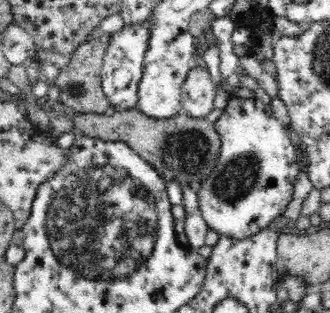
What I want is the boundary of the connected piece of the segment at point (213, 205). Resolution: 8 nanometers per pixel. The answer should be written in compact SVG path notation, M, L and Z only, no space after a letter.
M231 96L213 125L220 137L220 150L210 174L197 183L198 208L219 236L249 238L284 214L300 172L296 147L272 107L257 98Z

